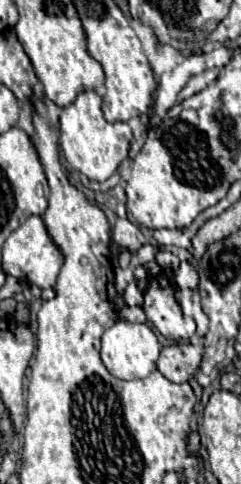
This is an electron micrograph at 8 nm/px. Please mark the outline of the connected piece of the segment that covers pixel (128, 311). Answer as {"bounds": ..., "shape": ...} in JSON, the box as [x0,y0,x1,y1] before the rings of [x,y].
{"bounds":[120,306,148,324],"shape":[[[124,306],[120,310],[120,316],[124,320],[128,320],[128,322],[138,322],[138,324],[146,324],[148,322],[146,314],[144,314],[144,310],[140,306]]]}

